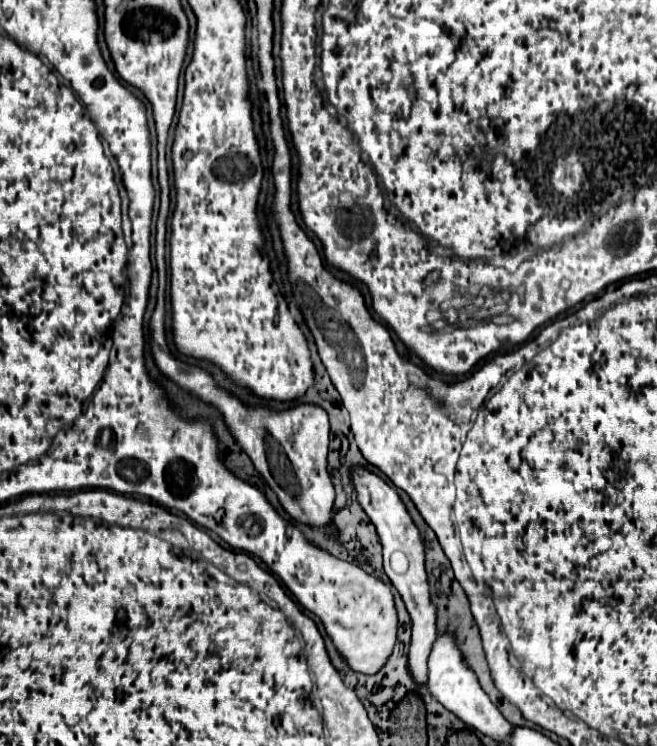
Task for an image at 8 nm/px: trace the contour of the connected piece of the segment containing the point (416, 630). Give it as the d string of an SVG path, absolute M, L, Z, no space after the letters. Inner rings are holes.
M355 468L353 470L353 484L357 490L359 504L375 524L381 544L383 544L383 560L385 560L385 574L389 576L391 584L397 588L401 594L407 612L411 616L411 648L407 654L407 668L411 678L419 686L427 686L427 660L431 654L431 648L437 640L437 608L431 600L431 590L429 590L429 578L425 570L425 548L421 542L421 534L417 526L413 524L405 504L397 496L395 488L389 486L383 478L377 474L367 472L365 468Z

